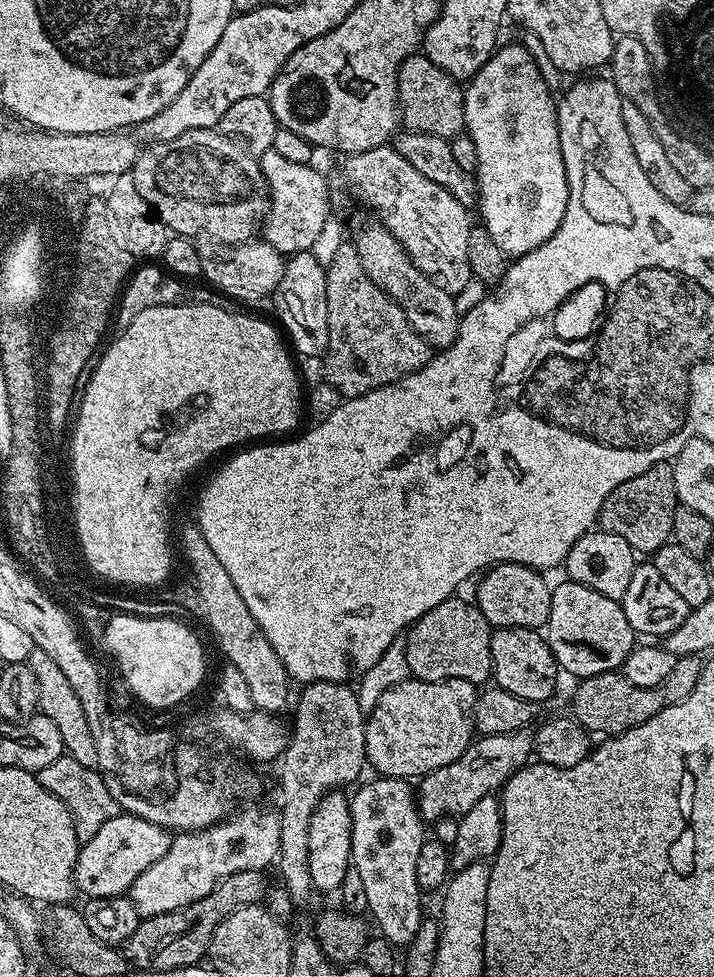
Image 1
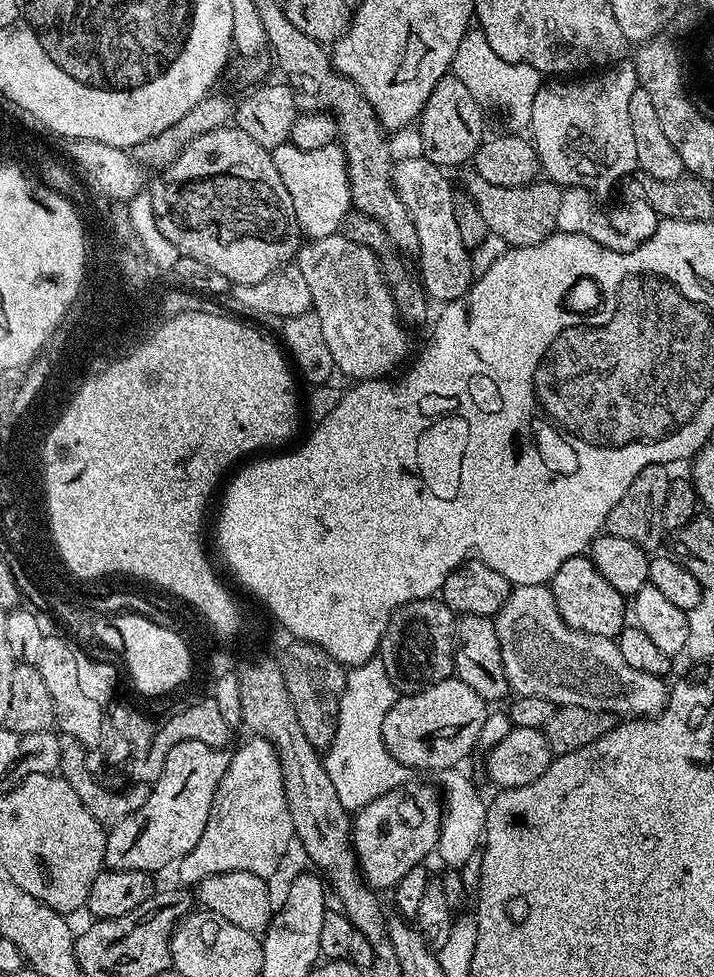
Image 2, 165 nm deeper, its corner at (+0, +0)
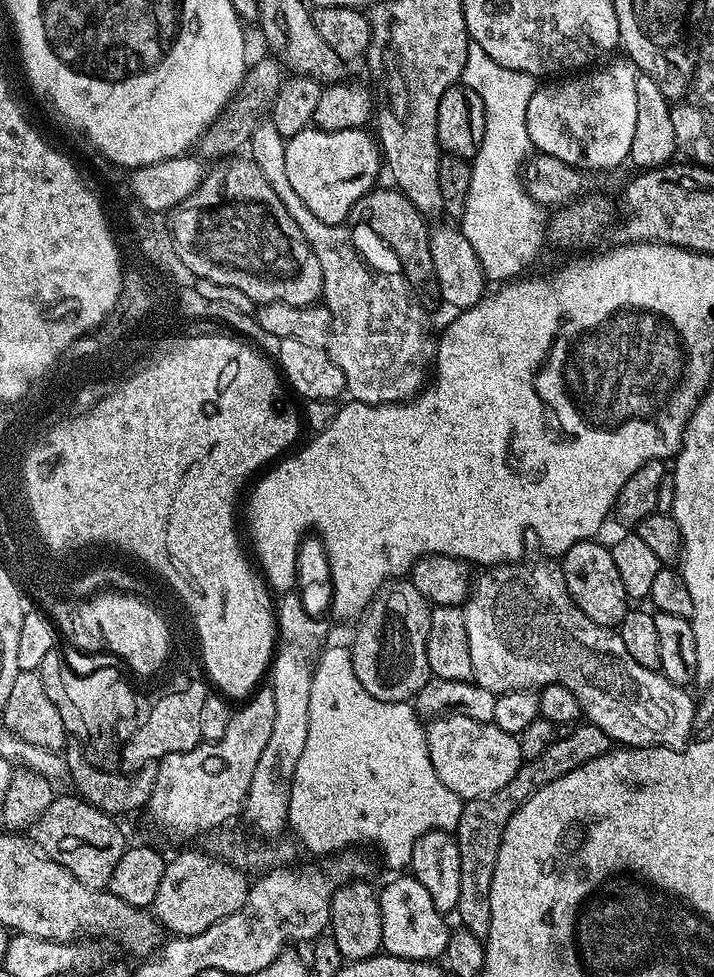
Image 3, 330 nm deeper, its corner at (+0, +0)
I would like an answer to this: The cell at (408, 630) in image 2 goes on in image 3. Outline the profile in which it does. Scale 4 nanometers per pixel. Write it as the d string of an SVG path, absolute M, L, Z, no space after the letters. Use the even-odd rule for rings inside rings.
M393 578L374 594L359 617L356 637L350 643L354 674L374 698L382 702L411 701L430 679L426 638L430 634L432 608L412 585L411 579Z

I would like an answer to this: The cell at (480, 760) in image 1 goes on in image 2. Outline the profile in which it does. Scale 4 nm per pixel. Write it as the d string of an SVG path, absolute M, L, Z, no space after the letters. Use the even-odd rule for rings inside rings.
M414 784L411 785L412 792L397 790L374 798L374 802L357 811L352 820L352 848L356 852L356 862L368 887L373 890L395 889L396 883L409 870L421 867L424 859L435 853L440 840L442 796L428 784Z

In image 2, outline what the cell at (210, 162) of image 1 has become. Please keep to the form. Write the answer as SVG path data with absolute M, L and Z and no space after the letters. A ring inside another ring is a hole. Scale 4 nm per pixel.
M219 128L194 138L170 166L159 169L153 176L156 177L153 180L151 177L150 191L158 230L162 230L169 242L174 242L181 256L194 258L194 262L202 262L202 266L210 266L210 270L218 270L229 285L262 282L262 278L279 272L297 255L302 233L296 225L294 206L282 183L282 174L278 174L278 166L274 166L271 151L258 146L241 128Z

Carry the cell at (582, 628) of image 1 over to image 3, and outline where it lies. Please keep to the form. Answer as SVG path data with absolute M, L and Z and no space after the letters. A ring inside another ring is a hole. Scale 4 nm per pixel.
M595 539L583 540L563 553L562 567L564 581L574 602L594 622L604 628L618 626L622 618L630 611L630 601L622 586L622 577L618 575L618 566L614 566L611 547L596 544Z

